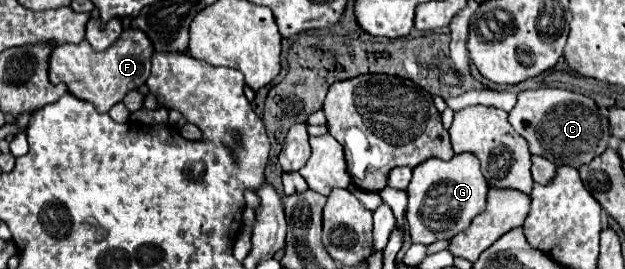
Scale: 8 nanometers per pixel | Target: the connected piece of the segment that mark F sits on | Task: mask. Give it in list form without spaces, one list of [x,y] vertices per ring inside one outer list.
[[[129,28],[123,30],[119,40],[103,52],[91,50],[85,40],[79,44],[57,46],[55,50],[51,50],[49,56],[49,80],[53,84],[63,82],[69,94],[73,94],[75,98],[91,102],[99,112],[109,112],[109,108],[121,102],[129,90],[137,90],[147,82],[151,70],[151,56],[153,50],[149,38],[141,30]]]

